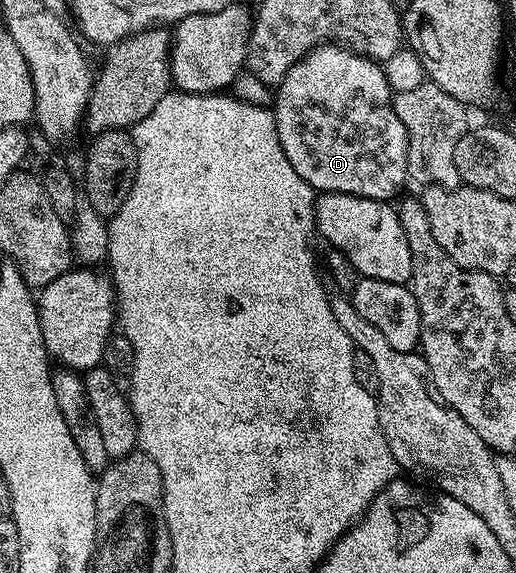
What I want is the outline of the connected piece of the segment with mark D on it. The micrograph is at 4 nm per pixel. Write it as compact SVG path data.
M342 44L315 46L286 73L276 93L272 121L276 124L280 148L284 148L288 164L296 168L296 176L315 192L351 194L377 202L390 202L403 193L402 185L406 178L408 182L412 170L410 141L404 124L400 124L400 116L396 116L388 80L374 59L357 54Z

